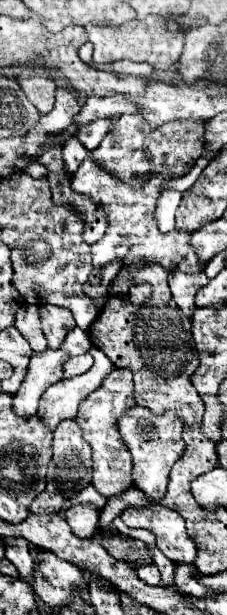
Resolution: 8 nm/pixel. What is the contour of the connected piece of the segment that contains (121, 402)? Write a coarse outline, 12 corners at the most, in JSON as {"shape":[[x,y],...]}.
{"shape":[[114,368],[78,408],[92,484],[132,488],[116,420],[134,404],[132,372]]}

